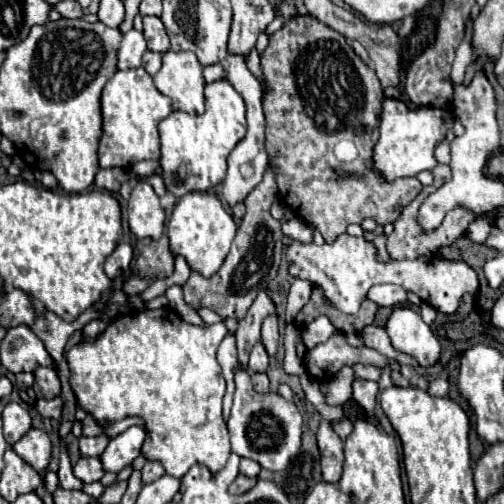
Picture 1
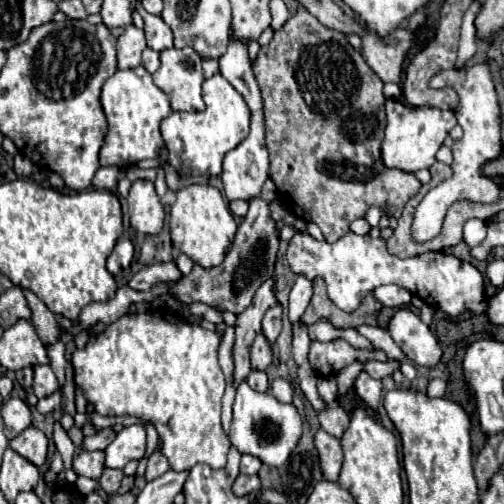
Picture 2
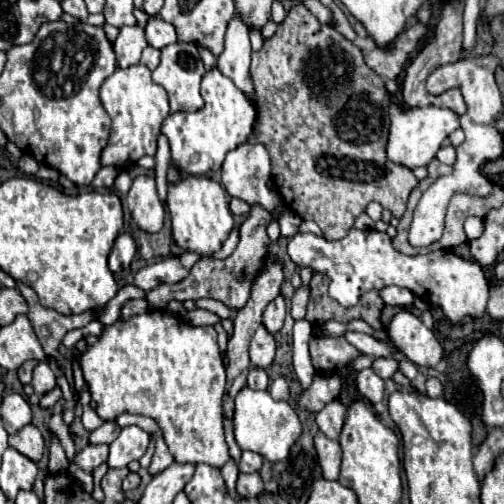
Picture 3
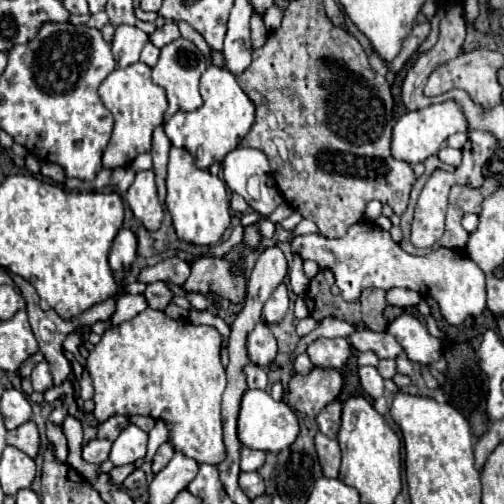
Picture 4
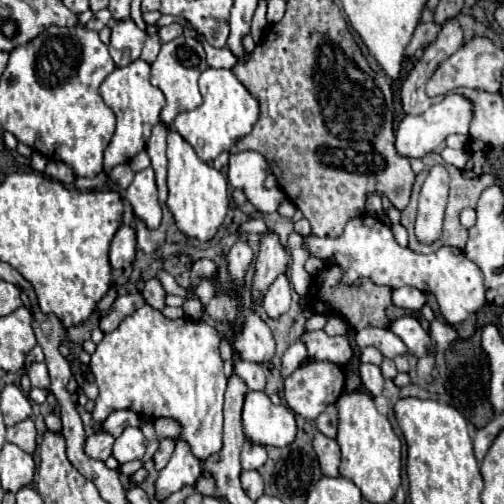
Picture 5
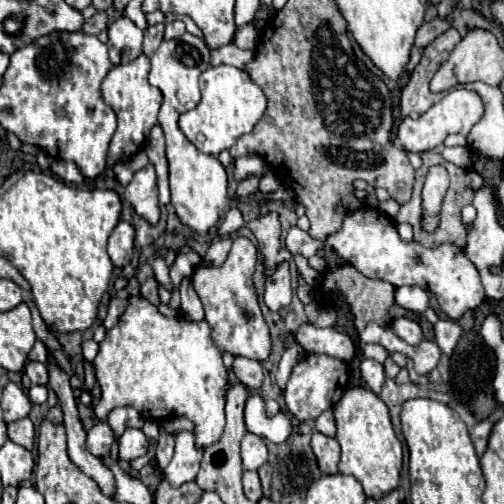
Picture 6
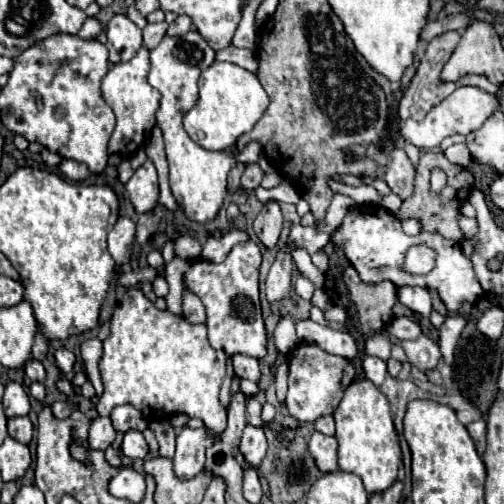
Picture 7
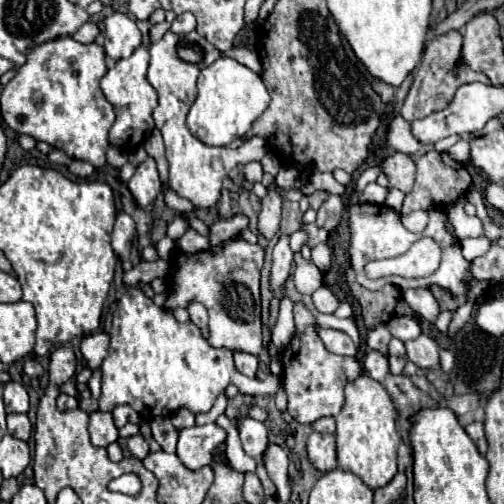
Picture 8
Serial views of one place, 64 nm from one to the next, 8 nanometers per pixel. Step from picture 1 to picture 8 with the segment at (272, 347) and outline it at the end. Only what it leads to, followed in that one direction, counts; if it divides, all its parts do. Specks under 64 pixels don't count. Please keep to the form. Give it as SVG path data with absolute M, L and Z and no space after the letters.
M280 236L280 240L274 246L274 264L270 270L270 288L272 292L280 292L290 278L294 262L294 252L288 246L288 236Z

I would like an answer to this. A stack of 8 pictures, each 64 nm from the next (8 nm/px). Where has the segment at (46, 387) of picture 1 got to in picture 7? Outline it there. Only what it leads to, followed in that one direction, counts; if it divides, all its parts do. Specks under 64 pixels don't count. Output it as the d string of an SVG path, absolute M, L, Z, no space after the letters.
M28 360L26 366L24 366L24 370L26 370L26 376L28 376L32 382L44 382L44 380L46 380L44 366L42 366L42 362L38 362L38 360Z

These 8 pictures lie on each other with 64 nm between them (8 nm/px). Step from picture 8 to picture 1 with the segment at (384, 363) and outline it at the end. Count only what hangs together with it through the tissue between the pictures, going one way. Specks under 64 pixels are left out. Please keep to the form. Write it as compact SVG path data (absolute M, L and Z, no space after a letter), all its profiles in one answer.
M354 380L352 384L352 400L366 410L366 414L372 414L376 408L378 398L378 384L368 380Z

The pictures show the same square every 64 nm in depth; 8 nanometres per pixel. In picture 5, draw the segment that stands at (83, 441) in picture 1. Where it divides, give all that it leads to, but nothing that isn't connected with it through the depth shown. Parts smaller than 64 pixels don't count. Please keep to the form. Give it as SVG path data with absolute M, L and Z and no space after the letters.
M116 410L116 412L112 412L112 414L106 418L106 422L102 424L102 430L108 432L110 436L118 438L124 428L128 428L128 426L138 426L138 424L140 424L140 418L138 418L134 412Z

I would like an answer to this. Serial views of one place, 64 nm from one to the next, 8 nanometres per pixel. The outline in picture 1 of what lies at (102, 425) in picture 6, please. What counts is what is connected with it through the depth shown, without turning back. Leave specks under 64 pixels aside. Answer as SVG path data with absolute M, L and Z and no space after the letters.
M80 458L74 466L74 476L80 478L84 484L98 482L104 476L104 468L100 464L100 458Z

